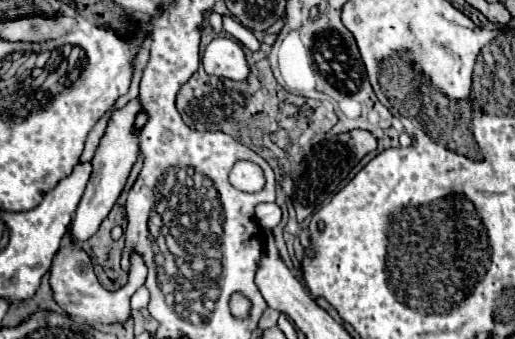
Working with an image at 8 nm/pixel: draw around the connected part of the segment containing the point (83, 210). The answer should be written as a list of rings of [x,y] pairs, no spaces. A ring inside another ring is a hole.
[[[133,100],[129,102],[125,108],[113,112],[111,116],[111,122],[95,150],[95,156],[93,156],[93,174],[91,174],[91,180],[85,188],[85,194],[79,202],[79,208],[71,220],[71,238],[75,244],[79,242],[85,242],[89,240],[101,226],[101,222],[105,220],[105,216],[109,214],[109,210],[113,208],[115,200],[119,198],[125,182],[127,182],[127,176],[137,160],[137,148],[139,148],[139,134],[131,134],[131,128],[133,128],[133,120],[135,120],[135,114],[141,110],[141,102],[139,100]]]

